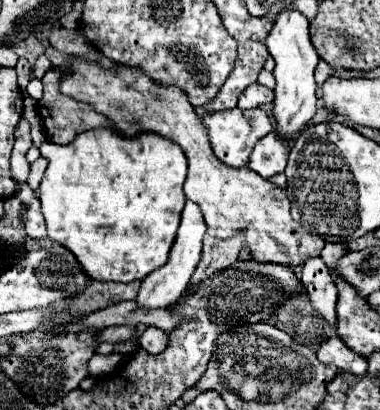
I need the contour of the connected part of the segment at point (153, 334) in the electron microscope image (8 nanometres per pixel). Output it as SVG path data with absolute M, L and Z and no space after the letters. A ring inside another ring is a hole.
M147 328L145 334L139 338L139 344L149 354L161 354L167 346L167 334L157 328Z

